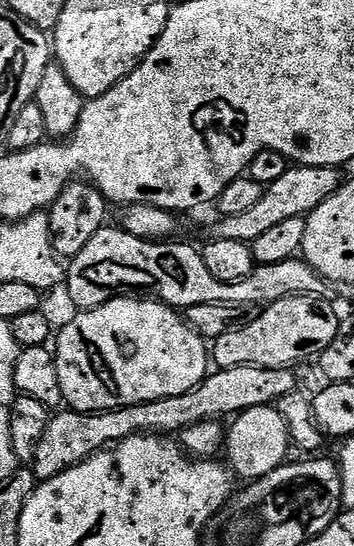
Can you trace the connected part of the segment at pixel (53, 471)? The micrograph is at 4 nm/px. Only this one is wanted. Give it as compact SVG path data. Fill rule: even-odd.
M239 366L238 368L216 368L203 382L199 382L190 392L182 396L166 396L166 400L154 400L137 406L127 406L121 410L110 410L99 414L80 414L74 409L64 408L53 413L45 435L38 442L38 452L30 468L40 482L50 480L72 466L85 460L99 450L126 440L135 434L179 435L181 430L209 420L224 420L229 416L242 413L243 410L271 406L291 390L297 389L298 383L291 369L271 370L261 366Z

